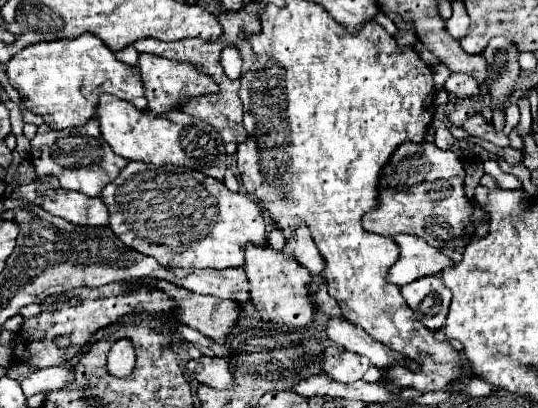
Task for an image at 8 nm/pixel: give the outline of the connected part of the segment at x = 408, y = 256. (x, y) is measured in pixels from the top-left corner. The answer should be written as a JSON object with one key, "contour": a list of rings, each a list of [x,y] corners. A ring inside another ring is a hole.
{"contour":[[[397,235],[395,241],[401,249],[401,255],[389,271],[389,277],[387,277],[389,283],[403,287],[415,279],[421,279],[427,275],[437,275],[443,269],[453,265],[453,261],[447,255],[443,255],[439,249],[431,247],[421,237]]]}

